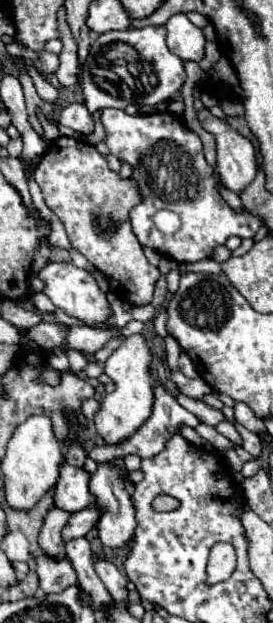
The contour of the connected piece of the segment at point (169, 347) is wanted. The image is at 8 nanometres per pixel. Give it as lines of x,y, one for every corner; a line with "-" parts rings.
168,334
165,339
165,350
167,363
172,371
178,370
178,357
180,356
182,349
179,343

